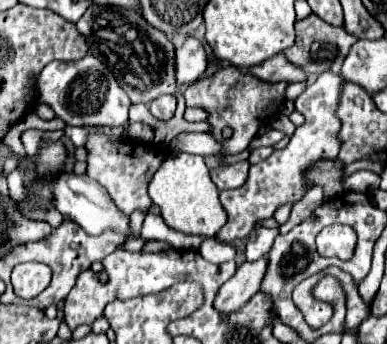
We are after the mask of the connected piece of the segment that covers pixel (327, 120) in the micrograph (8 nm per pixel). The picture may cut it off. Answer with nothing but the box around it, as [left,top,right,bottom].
[216,71,344,243]

